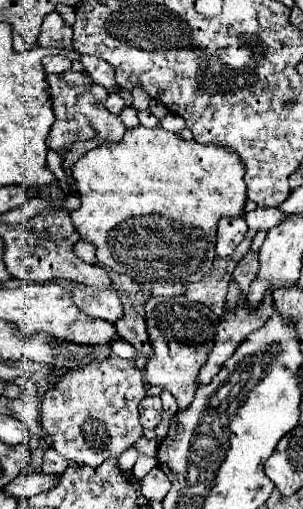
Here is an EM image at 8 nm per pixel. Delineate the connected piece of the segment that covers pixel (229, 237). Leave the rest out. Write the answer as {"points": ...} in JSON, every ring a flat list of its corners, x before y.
{"points":[[222,217,222,221,218,221,216,253,220,257,230,255,244,241,246,231,248,231,248,225,244,217]]}

